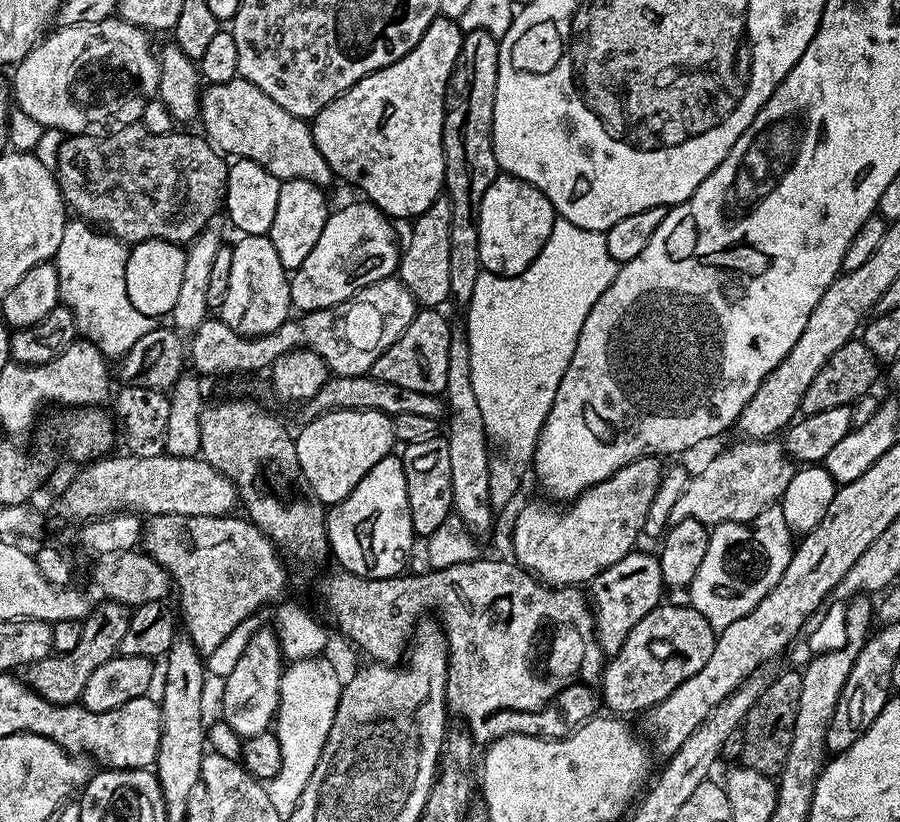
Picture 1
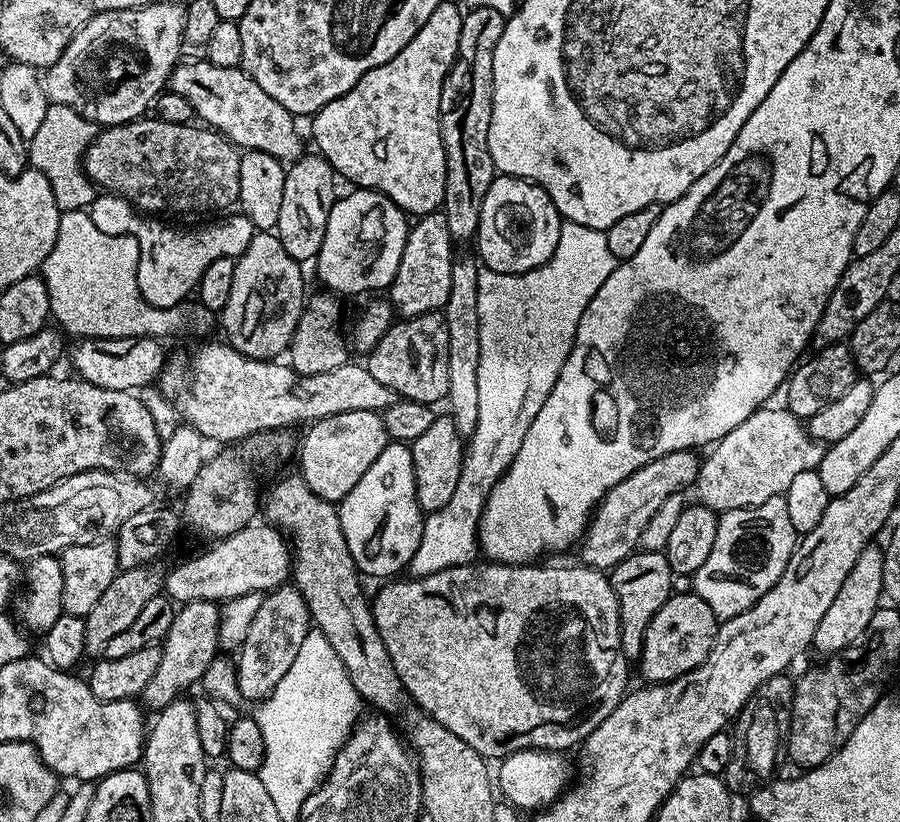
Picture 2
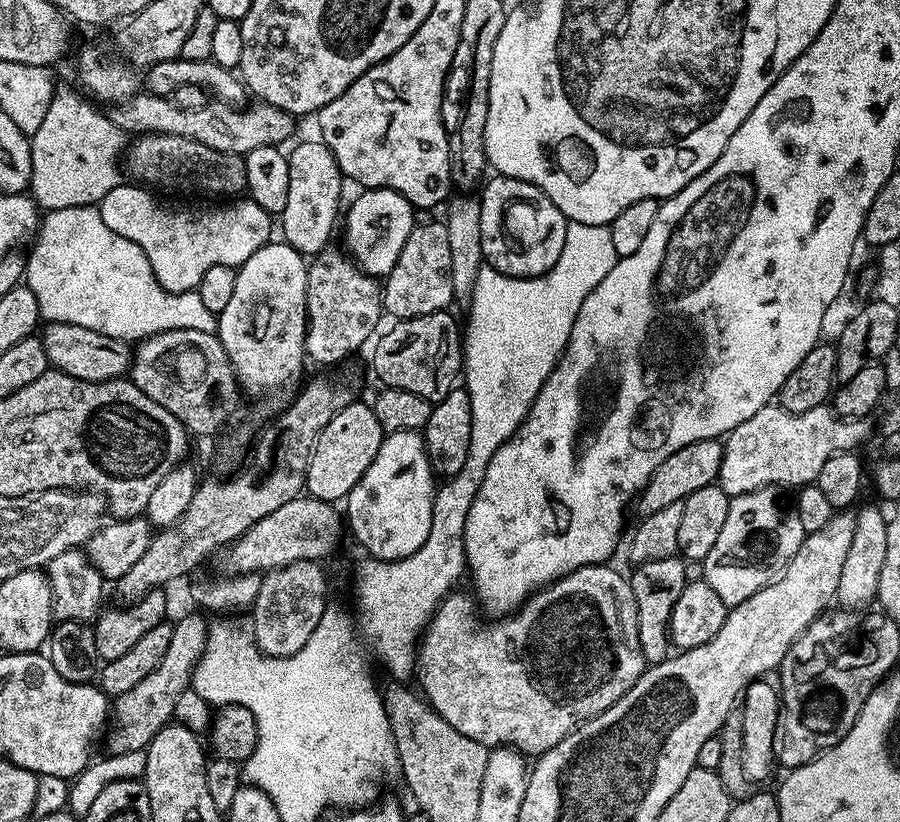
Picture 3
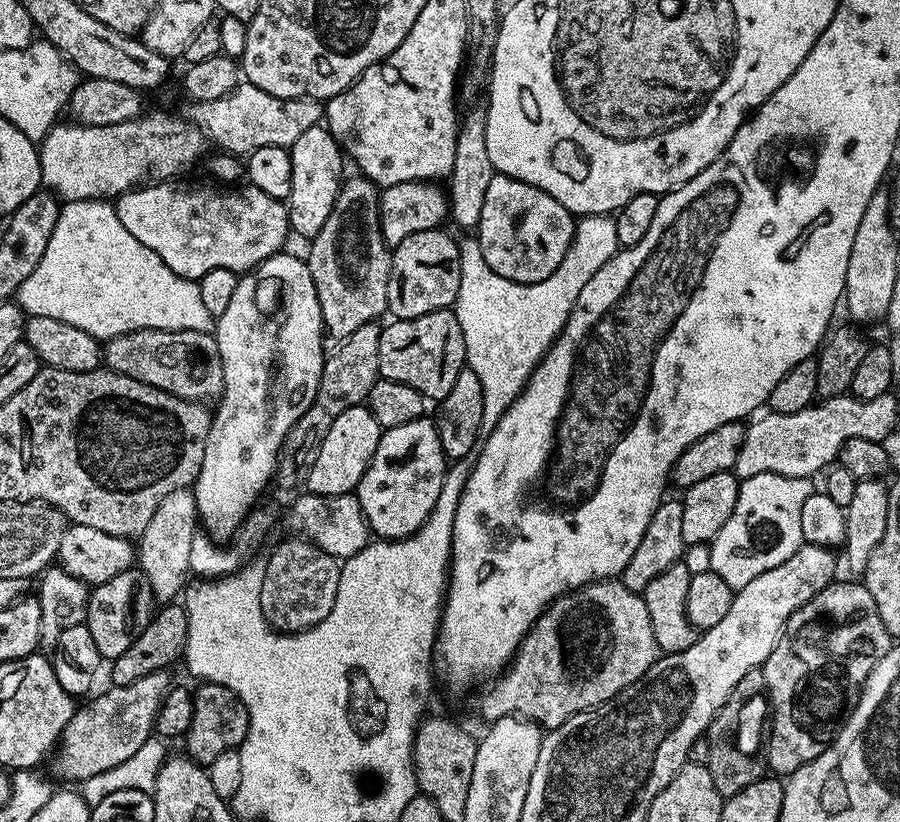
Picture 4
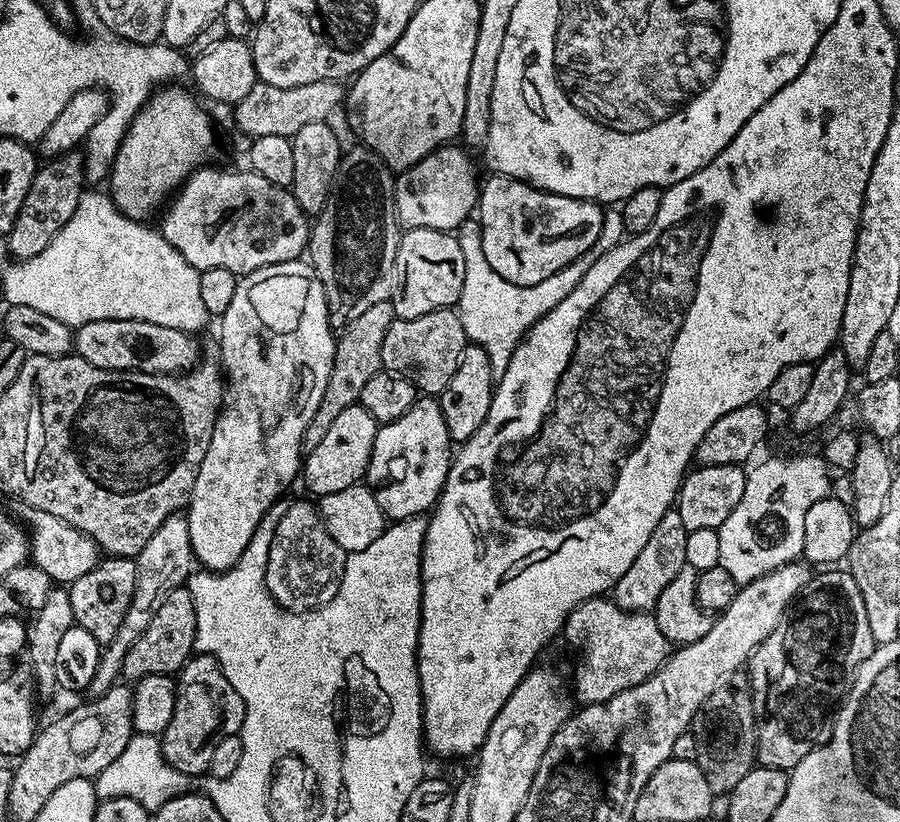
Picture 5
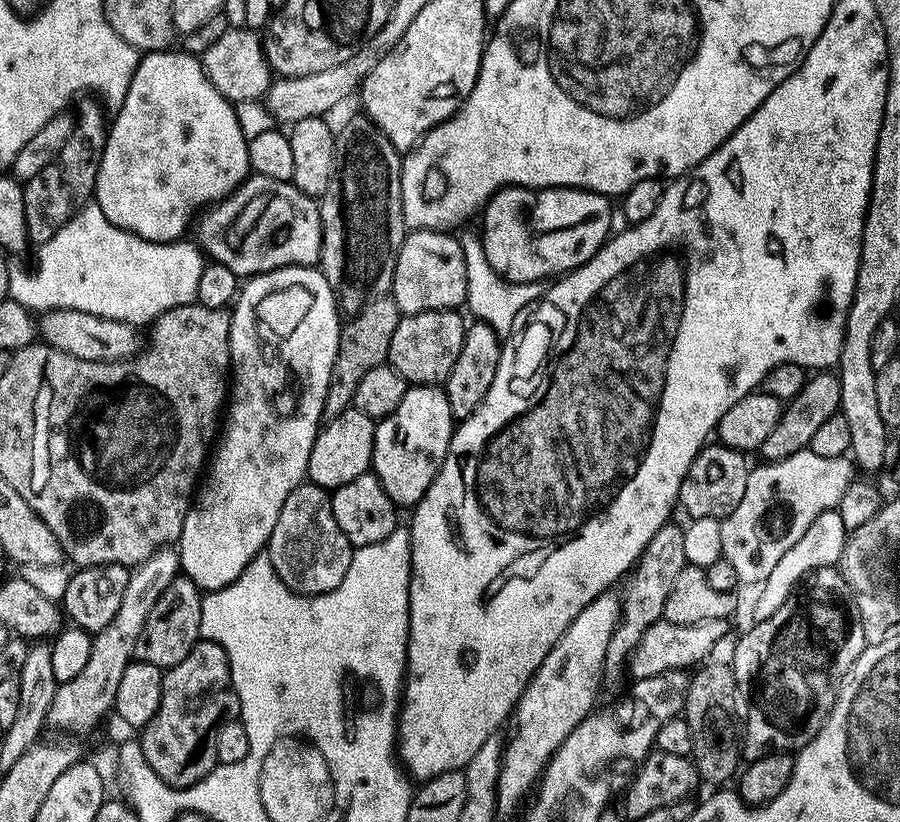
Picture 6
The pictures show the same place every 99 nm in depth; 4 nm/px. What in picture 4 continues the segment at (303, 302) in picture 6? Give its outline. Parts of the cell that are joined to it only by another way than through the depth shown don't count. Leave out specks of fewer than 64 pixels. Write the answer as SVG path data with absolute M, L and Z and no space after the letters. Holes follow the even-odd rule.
M277 254L268 260L264 260L251 269L247 274L240 276L238 286L234 290L234 298L230 298L230 306L226 314L218 317L214 324L214 335L218 342L218 354L222 354L222 378L224 379L224 391L218 397L218 403L212 412L212 425L210 434L206 438L206 458L202 458L202 470L198 474L194 491L196 494L196 514L203 531L208 536L217 541L224 542L236 535L237 528L240 527L241 520L251 511L253 505L257 503L264 495L264 487L273 483L276 474L276 462L280 458L280 448L284 445L284 435L290 431L310 410L310 402L314 402L314 394L318 390L318 382L322 378L324 361L326 359L326 337L324 335L324 323L322 322L322 310L318 306L318 294L314 290L314 278L310 274L307 263L296 256L284 256Z

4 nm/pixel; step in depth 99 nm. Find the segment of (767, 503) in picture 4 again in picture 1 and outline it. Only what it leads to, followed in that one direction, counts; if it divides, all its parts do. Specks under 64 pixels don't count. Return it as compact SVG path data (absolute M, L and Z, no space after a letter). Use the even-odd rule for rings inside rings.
M778 506L762 510L762 514L750 522L715 525L708 537L706 558L702 558L702 566L698 566L698 574L694 574L694 582L690 585L691 607L696 608L698 614L702 614L702 618L706 618L706 622L717 630L730 626L730 622L738 622L738 618L750 614L750 610L754 610L758 602L770 594L770 590L782 578L793 551L794 534L786 526L786 518L782 518L782 510Z

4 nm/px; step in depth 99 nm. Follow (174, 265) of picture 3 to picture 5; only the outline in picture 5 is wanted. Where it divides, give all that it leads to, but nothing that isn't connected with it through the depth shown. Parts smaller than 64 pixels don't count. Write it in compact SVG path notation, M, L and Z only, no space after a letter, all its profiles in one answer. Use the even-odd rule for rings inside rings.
M205 166L197 168L179 192L171 197L170 203L163 209L164 221L158 224L158 231L198 269L221 268L236 273L237 277L246 276L262 266L278 262L290 262L305 255L310 235L310 216L298 206L298 202L286 188L266 182L262 174L245 172L223 172L220 168Z

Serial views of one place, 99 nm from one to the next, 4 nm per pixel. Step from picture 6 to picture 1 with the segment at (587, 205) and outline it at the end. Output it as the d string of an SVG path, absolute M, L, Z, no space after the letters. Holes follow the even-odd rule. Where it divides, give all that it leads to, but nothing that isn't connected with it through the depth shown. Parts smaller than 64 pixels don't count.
M497 175L496 180L486 190L486 198L482 198L480 207L480 225L478 226L478 254L483 271L493 272L495 276L517 276L522 274L538 258L538 254L546 246L557 220L554 206L533 184L527 184L516 176Z

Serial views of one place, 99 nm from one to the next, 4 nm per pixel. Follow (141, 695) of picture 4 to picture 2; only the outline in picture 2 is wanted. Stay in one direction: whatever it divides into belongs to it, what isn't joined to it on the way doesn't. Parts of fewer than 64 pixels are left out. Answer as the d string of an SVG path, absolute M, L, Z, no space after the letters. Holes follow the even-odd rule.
M197 600L187 605L188 616L181 615L178 630L173 630L162 641L162 662L158 674L146 682L142 700L152 710L165 708L170 702L183 697L191 684L199 685L208 672L208 667L218 658L221 651L219 644L219 622L221 609L211 600ZM180 628L180 632L179 632ZM145 700L145 701L144 701Z

